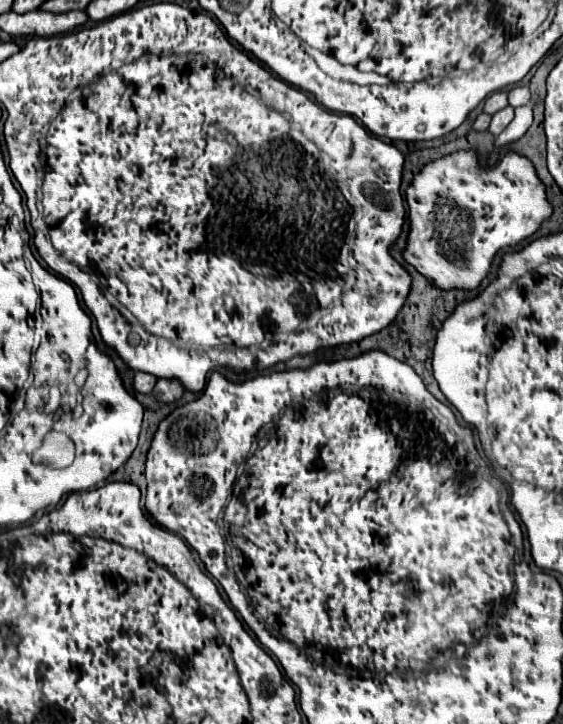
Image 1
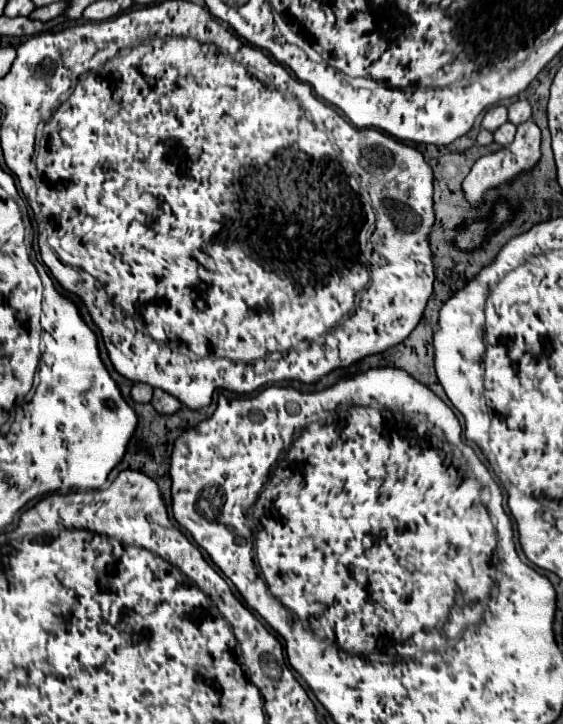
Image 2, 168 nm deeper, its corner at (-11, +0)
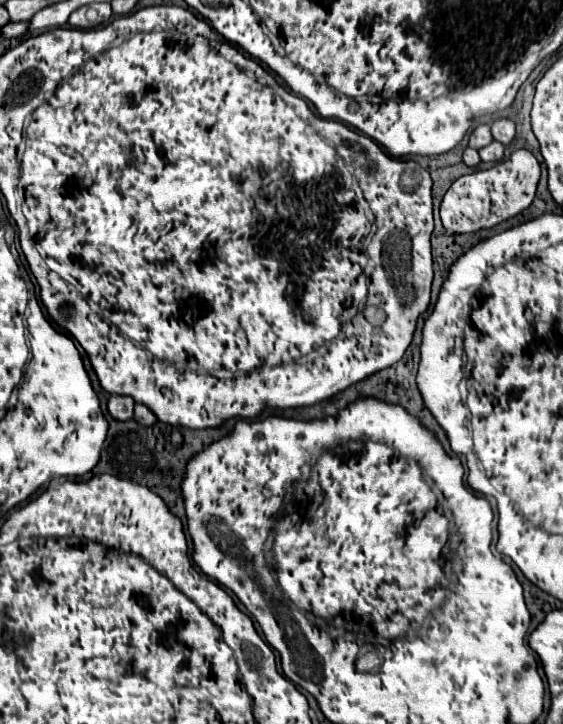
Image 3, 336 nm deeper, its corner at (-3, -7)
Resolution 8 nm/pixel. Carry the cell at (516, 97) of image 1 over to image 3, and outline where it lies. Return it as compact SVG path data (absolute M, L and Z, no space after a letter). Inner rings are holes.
M498 118L498 120L494 120L494 124L492 124L492 136L494 136L494 140L498 140L502 144L510 144L514 134L516 134L514 120L510 120L510 118Z

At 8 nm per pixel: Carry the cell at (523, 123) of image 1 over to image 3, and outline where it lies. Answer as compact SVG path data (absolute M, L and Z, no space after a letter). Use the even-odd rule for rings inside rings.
M518 148L510 154L508 160L496 162L492 168L476 170L472 174L466 174L452 182L448 192L444 194L442 206L440 206L440 218L448 232L452 234L464 234L464 232L476 232L480 228L492 228L522 210L526 210L536 192L536 184L540 180L540 164L534 158L534 154L526 148Z

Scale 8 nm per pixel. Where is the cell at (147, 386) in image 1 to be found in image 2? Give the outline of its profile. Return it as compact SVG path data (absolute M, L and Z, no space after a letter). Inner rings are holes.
M134 383L132 391L130 391L130 397L136 403L150 403L150 399L152 399L152 387L144 385L144 383Z

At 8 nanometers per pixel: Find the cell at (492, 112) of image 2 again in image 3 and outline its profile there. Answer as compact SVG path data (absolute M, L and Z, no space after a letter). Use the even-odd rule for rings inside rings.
M480 124L480 126L476 126L474 132L470 134L470 142L468 142L468 146L480 150L480 148L484 148L486 144L490 144L492 140L494 140L494 138L492 138L490 126L488 126L488 124Z

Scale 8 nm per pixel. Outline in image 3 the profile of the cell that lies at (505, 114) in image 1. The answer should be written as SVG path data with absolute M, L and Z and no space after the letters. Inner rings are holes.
M494 140L492 144L488 144L480 150L480 158L484 162L498 162L498 160L502 160L502 156L504 156L504 144L500 144L498 140Z

